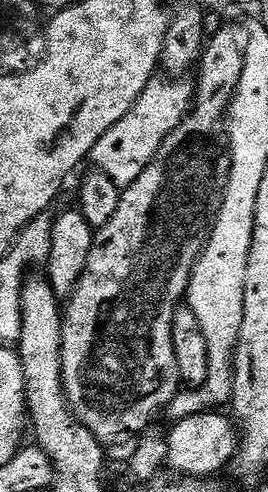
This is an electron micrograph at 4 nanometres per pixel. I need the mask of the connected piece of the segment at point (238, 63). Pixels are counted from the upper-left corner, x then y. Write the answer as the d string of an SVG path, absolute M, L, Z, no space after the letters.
M228 26L221 27L219 32L211 33L210 39L207 41L204 54L200 58L198 65L198 73L200 72L200 85L197 83L194 88L194 103L192 111L188 117L174 129L168 136L168 141L160 147L160 153L150 162L150 166L146 166L146 170L142 170L142 174L128 188L123 189L120 193L120 201L118 202L118 210L114 210L114 218L110 218L110 222L106 222L106 226L102 226L95 233L92 241L92 249L90 250L90 258L86 262L86 270L82 274L82 278L76 287L76 293L67 301L66 307L63 309L64 329L62 330L62 358L63 358L63 386L66 390L68 403L71 404L73 412L76 413L78 419L90 429L97 439L101 442L109 442L108 440L116 440L119 436L132 436L144 434L153 427L152 419L156 415L163 413L167 409L168 404L181 391L182 381L180 371L178 370L178 358L174 350L174 334L172 333L172 319L176 313L176 309L181 307L182 301L185 299L188 291L188 283L191 280L191 272L194 270L195 262L193 257L196 255L196 249L203 243L204 232L207 231L208 223L212 220L213 212L216 212L216 205L220 203L220 190L224 185L224 176L227 173L228 164L224 157L224 149L227 147L226 142L220 142L220 132L225 131L221 125L223 120L222 114L232 103L236 96L236 91L240 85L242 78L242 70L244 69L244 44L242 36Z

